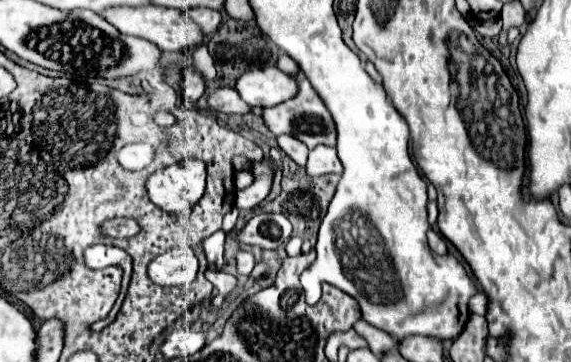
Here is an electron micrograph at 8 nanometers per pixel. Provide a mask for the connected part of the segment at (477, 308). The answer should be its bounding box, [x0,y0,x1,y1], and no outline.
[470,292,488,316]

